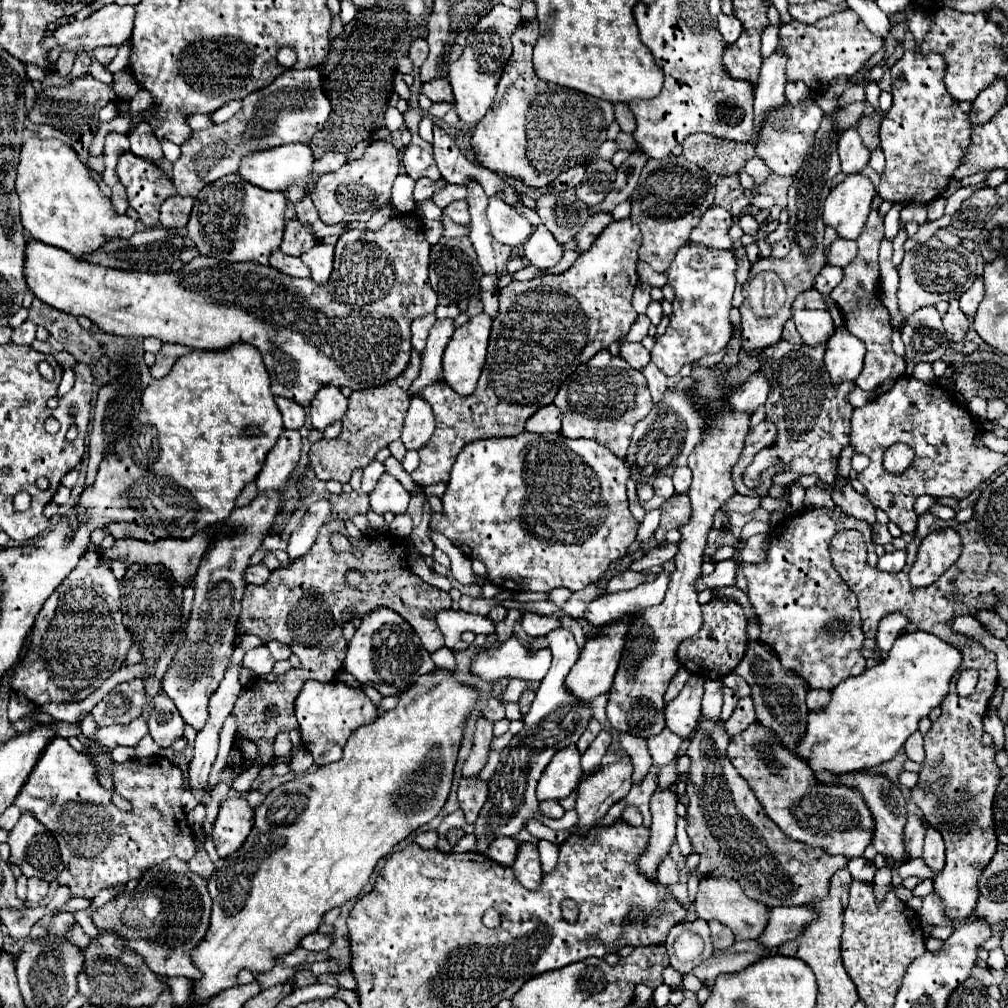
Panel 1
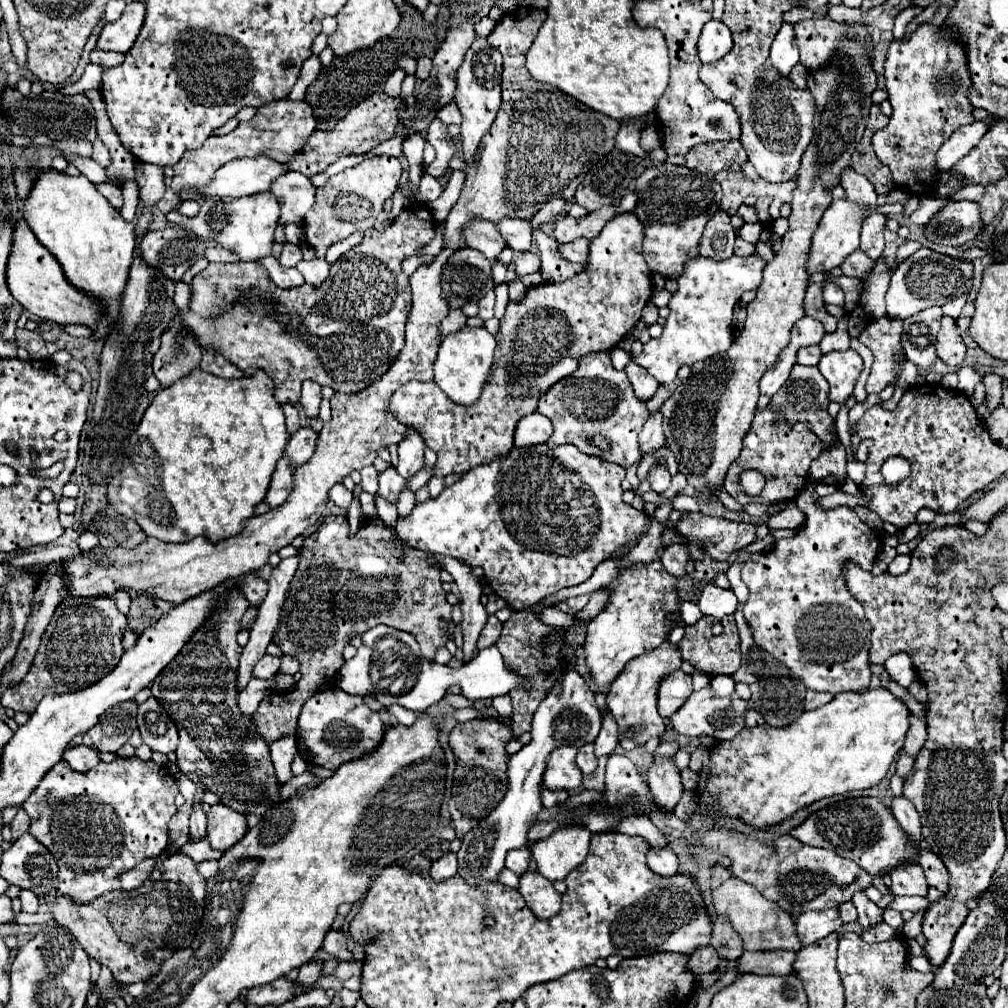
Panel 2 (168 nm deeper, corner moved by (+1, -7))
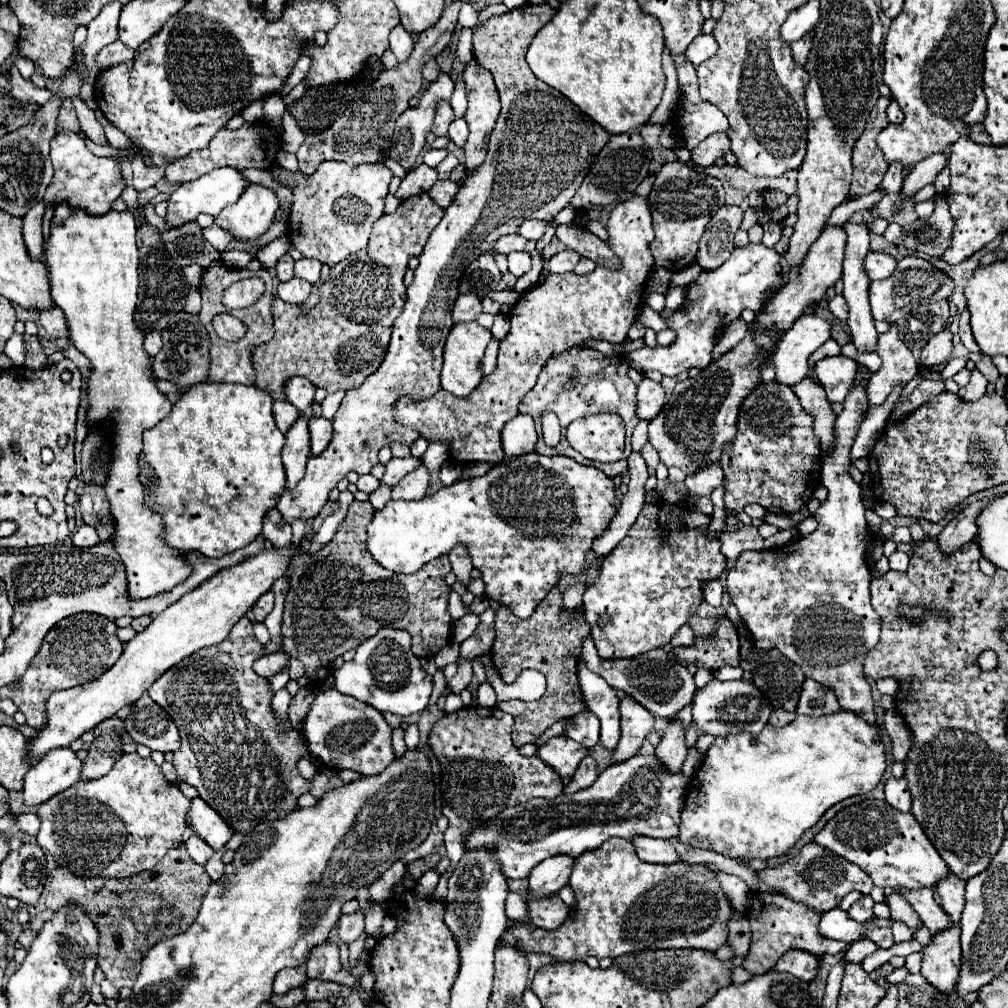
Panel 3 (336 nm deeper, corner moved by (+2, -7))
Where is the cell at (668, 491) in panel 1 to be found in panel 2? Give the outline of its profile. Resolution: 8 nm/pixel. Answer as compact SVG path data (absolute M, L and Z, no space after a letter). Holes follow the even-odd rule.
M657 463L657 465L651 467L651 471L649 471L649 483L651 483L651 489L653 489L655 493L665 493L665 491L669 489L669 485L671 485L671 475L669 475L669 471L665 469L665 465Z

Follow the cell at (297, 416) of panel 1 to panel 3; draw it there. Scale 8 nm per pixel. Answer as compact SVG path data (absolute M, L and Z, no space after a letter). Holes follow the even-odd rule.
M288 401L274 403L274 419L276 419L276 425L282 433L286 433L296 423L298 417L300 417L300 413L292 403L288 403Z

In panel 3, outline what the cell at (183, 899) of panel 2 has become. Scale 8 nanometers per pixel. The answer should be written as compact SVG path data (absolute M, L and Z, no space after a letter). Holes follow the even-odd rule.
M176 847L170 849L154 869L120 881L82 879L68 873L68 869L56 867L46 889L46 907L54 913L70 903L84 909L100 935L96 955L98 967L114 987L122 989L134 985L140 973L142 957L156 945L156 941L176 937L192 925L208 885L210 877L206 875L204 867L192 861L184 847Z

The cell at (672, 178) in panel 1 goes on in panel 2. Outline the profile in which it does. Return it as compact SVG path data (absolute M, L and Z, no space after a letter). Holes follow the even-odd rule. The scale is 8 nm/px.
M659 163L649 167L637 179L637 209L635 215L645 225L643 255L653 273L663 275L665 279L675 279L681 275L685 261L699 255L699 239L709 217L721 207L721 185L713 175L693 173L683 165Z

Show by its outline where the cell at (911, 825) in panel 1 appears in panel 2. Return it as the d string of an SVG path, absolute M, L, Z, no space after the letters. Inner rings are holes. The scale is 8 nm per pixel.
M901 795L901 797L893 797L891 811L893 811L895 819L899 821L899 825L909 835L913 835L913 839L917 843L921 843L921 823L919 823L919 813L917 813L915 805L905 795Z

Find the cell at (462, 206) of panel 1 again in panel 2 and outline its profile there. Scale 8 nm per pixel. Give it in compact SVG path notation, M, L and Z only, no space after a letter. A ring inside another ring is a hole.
M475 219L465 227L465 241L467 247L481 251L487 259L495 261L499 257L499 253L507 247L505 239L501 237L501 233L497 233L495 225L483 219Z

